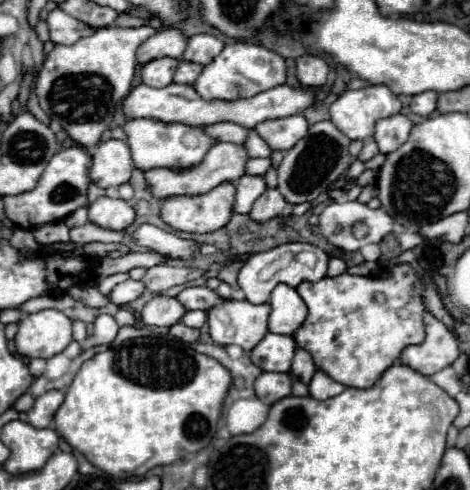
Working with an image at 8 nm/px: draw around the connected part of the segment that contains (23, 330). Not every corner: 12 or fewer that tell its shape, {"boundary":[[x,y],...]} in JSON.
{"boundary":[[58,309],[26,315],[16,349],[48,359],[72,341],[72,321]]}

